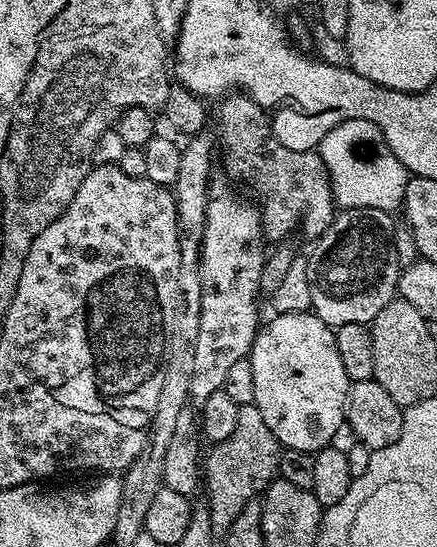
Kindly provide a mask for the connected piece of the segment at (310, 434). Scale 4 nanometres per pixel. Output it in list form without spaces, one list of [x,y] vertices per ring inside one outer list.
[[[312,311],[295,314],[277,314],[269,325],[262,327],[253,340],[253,349],[249,352],[251,371],[257,379],[257,393],[253,399],[263,422],[271,426],[277,443],[282,449],[294,448],[300,452],[316,454],[334,443],[337,431],[346,423],[345,403],[349,397],[350,381],[347,370],[343,370],[343,361],[335,346],[334,329],[314,316]]]

